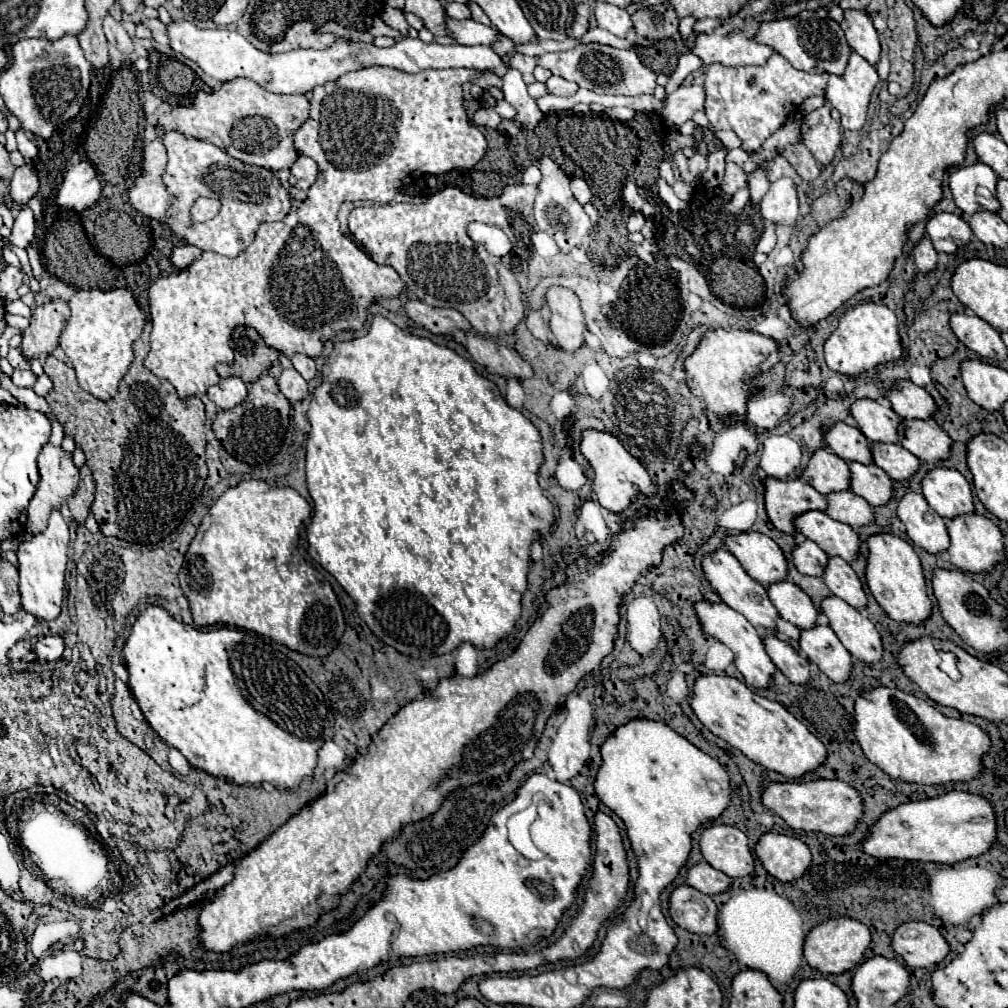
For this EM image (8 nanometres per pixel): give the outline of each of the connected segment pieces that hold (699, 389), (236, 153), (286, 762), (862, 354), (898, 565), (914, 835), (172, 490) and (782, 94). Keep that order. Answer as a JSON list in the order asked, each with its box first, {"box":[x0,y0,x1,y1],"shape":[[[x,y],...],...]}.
[{"box":[685,330,777,422],"shape":[[[711,330],[699,342],[697,350],[685,360],[687,386],[705,404],[705,410],[713,412],[717,418],[727,422],[747,422],[747,402],[755,396],[747,388],[751,382],[751,372],[761,368],[761,364],[777,350],[777,342],[751,330]]]},{"box":[159,80,307,172],"shape":[[[229,80],[223,82],[217,92],[197,92],[197,98],[189,108],[179,106],[159,118],[163,128],[179,128],[185,136],[209,140],[223,148],[231,158],[245,164],[269,168],[273,172],[289,168],[297,160],[297,152],[291,136],[307,120],[307,98],[299,94],[279,96],[271,94],[253,80]]]},{"box":[123,606,333,790],"shape":[[[147,606],[147,610],[135,620],[131,634],[127,638],[127,644],[123,648],[123,658],[125,666],[129,672],[129,688],[131,694],[135,696],[145,720],[151,724],[151,728],[173,748],[177,748],[193,768],[203,770],[215,778],[231,780],[233,784],[273,784],[285,790],[295,790],[303,778],[311,776],[315,766],[317,766],[317,750],[333,738],[333,714],[329,706],[325,708],[325,698],[321,690],[313,684],[313,680],[281,650],[273,648],[263,636],[255,632],[243,632],[243,630],[233,630],[233,628],[211,628],[211,630],[201,630],[189,624],[183,624],[175,620],[165,608],[161,606]]]},{"box":[825,302,903,376],"shape":[[[873,302],[859,304],[847,310],[837,330],[825,342],[827,366],[845,376],[857,376],[861,372],[873,370],[877,364],[899,360],[901,356],[903,356],[903,346],[901,346],[901,336],[897,332],[895,314],[887,306]]]},{"box":[867,534,933,626],"shape":[[[891,534],[869,536],[869,560],[867,560],[867,586],[871,594],[877,598],[879,606],[887,612],[895,622],[905,622],[911,626],[921,626],[933,614],[933,602],[927,596],[927,584],[923,576],[923,568],[919,556],[913,546]]]},{"box":[861,792,997,864],"shape":[[[947,792],[937,798],[901,804],[889,810],[871,828],[869,840],[861,846],[875,858],[905,858],[921,862],[957,864],[985,854],[997,842],[995,808],[989,800],[969,792]]]},{"box":[43,320,207,546],"shape":[[[147,320],[141,338],[133,344],[135,362],[129,368],[127,376],[121,380],[115,398],[111,398],[109,402],[87,396],[87,392],[83,392],[83,388],[75,380],[75,370],[55,356],[47,356],[43,366],[45,374],[53,380],[53,390],[45,396],[51,414],[57,422],[63,424],[65,436],[71,436],[75,446],[81,448],[87,456],[87,466],[91,468],[95,480],[95,502],[91,506],[91,512],[95,514],[99,530],[105,536],[115,536],[129,544],[145,546],[161,542],[181,524],[193,502],[199,498],[207,478],[205,406],[195,396],[179,400],[175,388],[167,380],[157,378],[151,370],[145,368],[143,360],[149,352],[149,332],[151,322]]]},{"box":[705,52,827,152],"shape":[[[777,52],[763,66],[723,68],[721,64],[711,64],[705,72],[705,114],[715,130],[733,130],[743,142],[741,148],[755,152],[785,124],[805,98],[823,94],[827,80],[827,74],[807,74],[793,68]]]}]

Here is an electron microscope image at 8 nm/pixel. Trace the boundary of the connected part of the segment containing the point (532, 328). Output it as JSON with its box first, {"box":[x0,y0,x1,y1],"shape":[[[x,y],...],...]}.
{"box":[525,308,551,342],"shape":[[[541,308],[541,310],[531,310],[525,318],[529,332],[541,342],[549,342],[549,316],[551,316],[549,308]]]}

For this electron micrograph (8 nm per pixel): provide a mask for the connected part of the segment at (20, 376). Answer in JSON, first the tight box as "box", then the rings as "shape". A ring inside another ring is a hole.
{"box":[13,370,35,388],"shape":[[[15,370],[13,384],[23,386],[23,388],[31,388],[35,384],[35,374],[31,370]]]}

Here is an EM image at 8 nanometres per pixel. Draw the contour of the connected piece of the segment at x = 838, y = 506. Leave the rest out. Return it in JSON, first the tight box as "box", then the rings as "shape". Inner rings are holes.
{"box":[825,490,875,528],"shape":[[[851,490],[833,492],[833,494],[827,496],[827,500],[829,500],[829,508],[825,512],[833,520],[849,524],[851,528],[867,526],[867,524],[871,524],[875,520],[871,504],[867,500],[863,500],[861,496],[853,494]]]}

